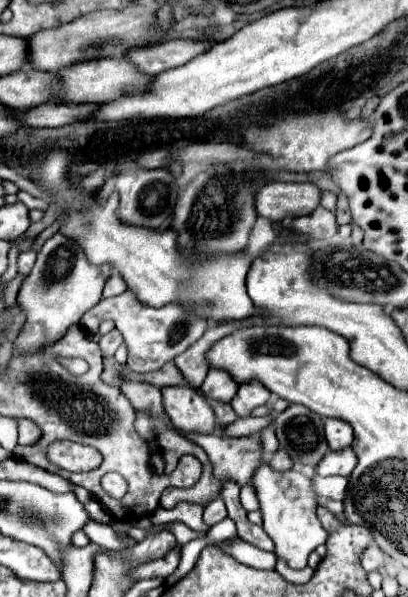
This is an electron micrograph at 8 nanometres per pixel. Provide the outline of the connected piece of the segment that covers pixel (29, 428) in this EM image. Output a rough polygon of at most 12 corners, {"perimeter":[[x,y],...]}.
{"perimeter":[[19,418],[19,444],[35,444],[41,430],[35,422]]}

